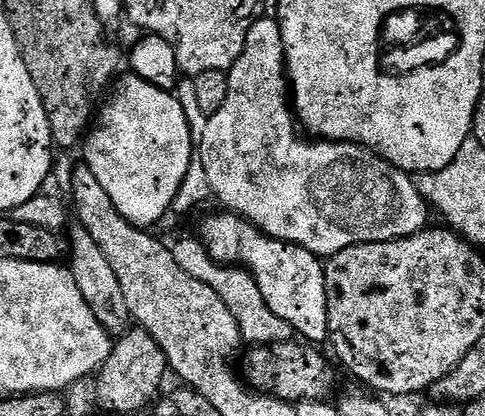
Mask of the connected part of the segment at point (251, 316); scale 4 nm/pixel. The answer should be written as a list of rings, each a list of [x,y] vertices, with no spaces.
[[[195,236],[183,238],[179,243],[174,243],[173,249],[177,264],[181,264],[181,268],[185,268],[185,272],[189,272],[189,276],[193,276],[193,280],[201,280],[201,284],[209,284],[209,288],[213,288],[213,292],[217,292],[217,296],[221,296],[221,300],[225,300],[225,308],[229,308],[229,312],[233,312],[239,329],[243,332],[244,343],[269,346],[273,342],[280,341],[279,317],[265,304],[250,272],[238,266],[220,266],[218,262],[212,260],[207,249]]]

